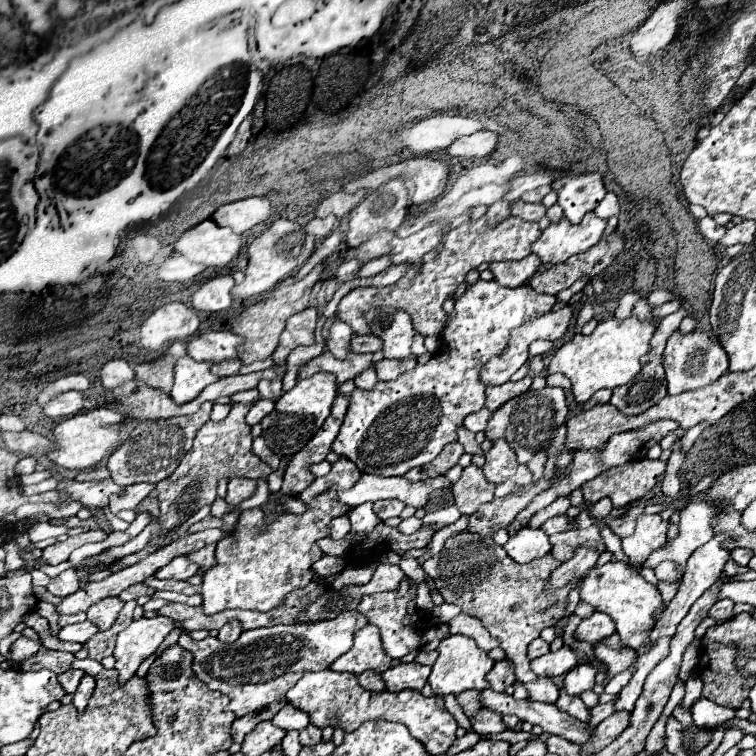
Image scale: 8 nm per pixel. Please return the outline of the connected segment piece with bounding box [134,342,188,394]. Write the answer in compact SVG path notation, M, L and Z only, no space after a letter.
M172 344L170 350L152 360L152 362L144 362L144 364L134 364L134 372L136 378L144 384L148 384L150 388L162 390L162 392L170 392L172 390L172 382L174 382L174 366L178 362L178 358L186 356L186 344Z

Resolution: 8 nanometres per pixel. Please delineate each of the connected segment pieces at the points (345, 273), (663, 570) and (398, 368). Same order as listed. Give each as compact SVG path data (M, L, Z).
M348 260L348 262L340 264L332 280L336 280L338 284L346 284L346 282L352 282L352 280L356 280L356 278L358 278L360 266L362 266L362 262L360 262L360 260Z
M662 562L658 568L654 568L654 572L656 572L656 576L658 576L660 580L666 580L666 582L680 582L680 576L676 574L674 564L670 564L670 562Z
M410 356L406 360L380 360L376 362L376 374L384 382L396 380L402 372L412 370L416 366L416 356Z

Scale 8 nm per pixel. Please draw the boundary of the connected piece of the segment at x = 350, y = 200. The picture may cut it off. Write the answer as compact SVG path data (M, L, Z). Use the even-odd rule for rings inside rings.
M344 190L328 196L318 208L316 208L316 216L318 218L326 218L328 214L334 214L336 218L344 218L350 214L350 210L354 206L358 206L366 196L366 190L358 190L356 194L346 194Z

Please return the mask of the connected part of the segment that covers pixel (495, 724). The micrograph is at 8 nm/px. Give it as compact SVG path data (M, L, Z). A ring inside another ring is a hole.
M482 708L478 712L478 716L474 716L474 720L472 720L472 728L478 734L496 736L506 730L506 724L504 724L504 716L500 712L490 710L490 708Z

